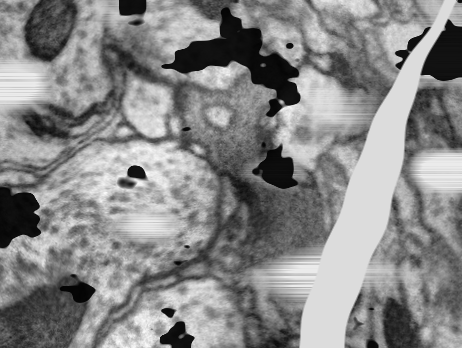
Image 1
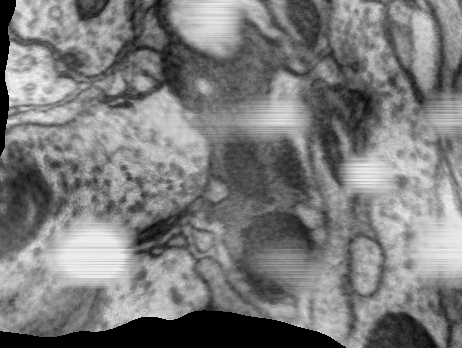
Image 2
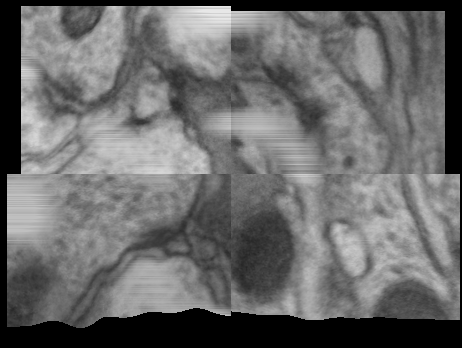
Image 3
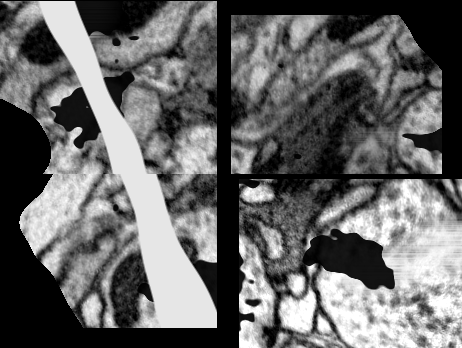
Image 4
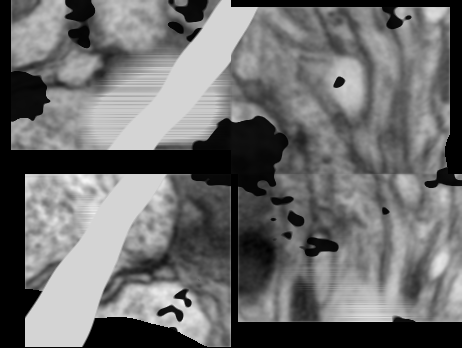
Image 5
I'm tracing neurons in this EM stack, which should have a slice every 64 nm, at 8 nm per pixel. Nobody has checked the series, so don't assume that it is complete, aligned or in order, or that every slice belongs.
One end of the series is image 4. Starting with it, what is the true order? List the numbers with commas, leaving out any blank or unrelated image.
4, 1, 5, 3, 2

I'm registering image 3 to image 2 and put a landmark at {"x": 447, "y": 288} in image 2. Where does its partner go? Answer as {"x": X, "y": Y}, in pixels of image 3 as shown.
{"x": 440, "y": 251}

